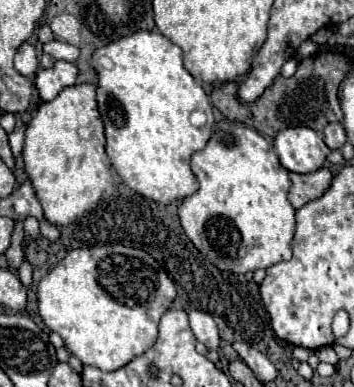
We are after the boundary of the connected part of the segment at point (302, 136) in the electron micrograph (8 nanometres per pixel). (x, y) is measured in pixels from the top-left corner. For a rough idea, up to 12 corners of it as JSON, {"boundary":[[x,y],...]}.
{"boundary":[[285,128],[275,152],[289,172],[323,166],[329,148],[315,130]]}

